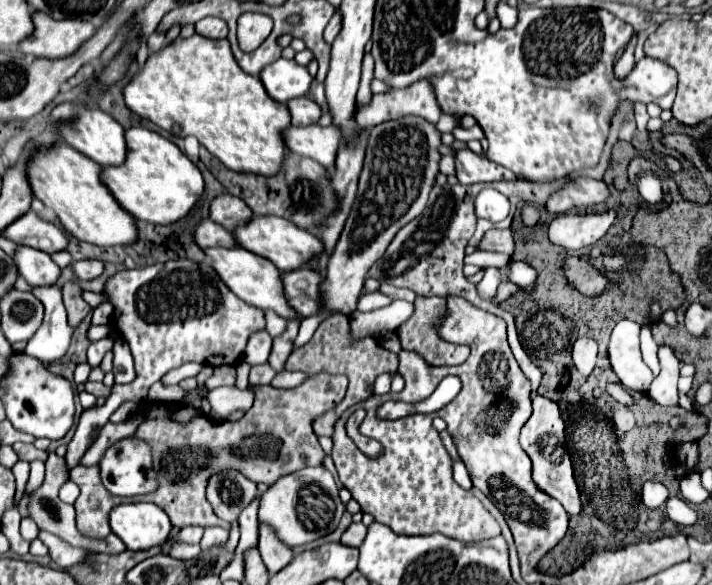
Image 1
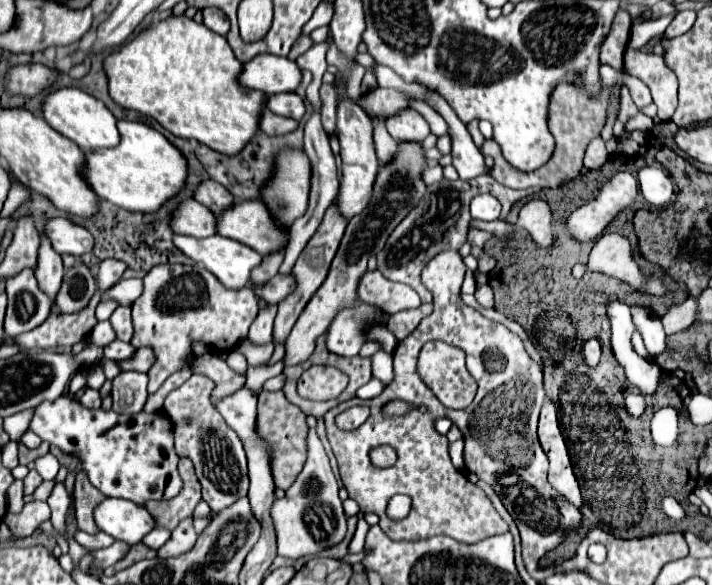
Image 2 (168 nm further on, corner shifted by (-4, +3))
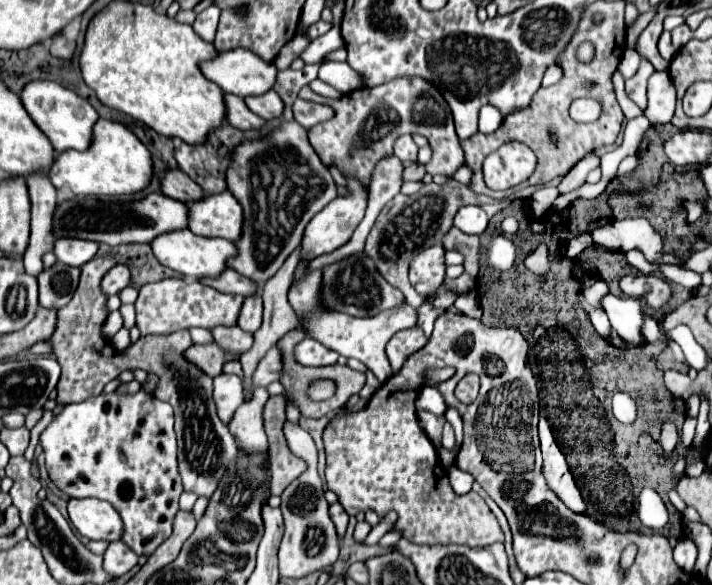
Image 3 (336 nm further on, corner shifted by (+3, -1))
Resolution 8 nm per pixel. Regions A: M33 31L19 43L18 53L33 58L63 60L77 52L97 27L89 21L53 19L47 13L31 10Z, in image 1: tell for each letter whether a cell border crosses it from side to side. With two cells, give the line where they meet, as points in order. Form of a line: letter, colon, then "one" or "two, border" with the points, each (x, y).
A: one

